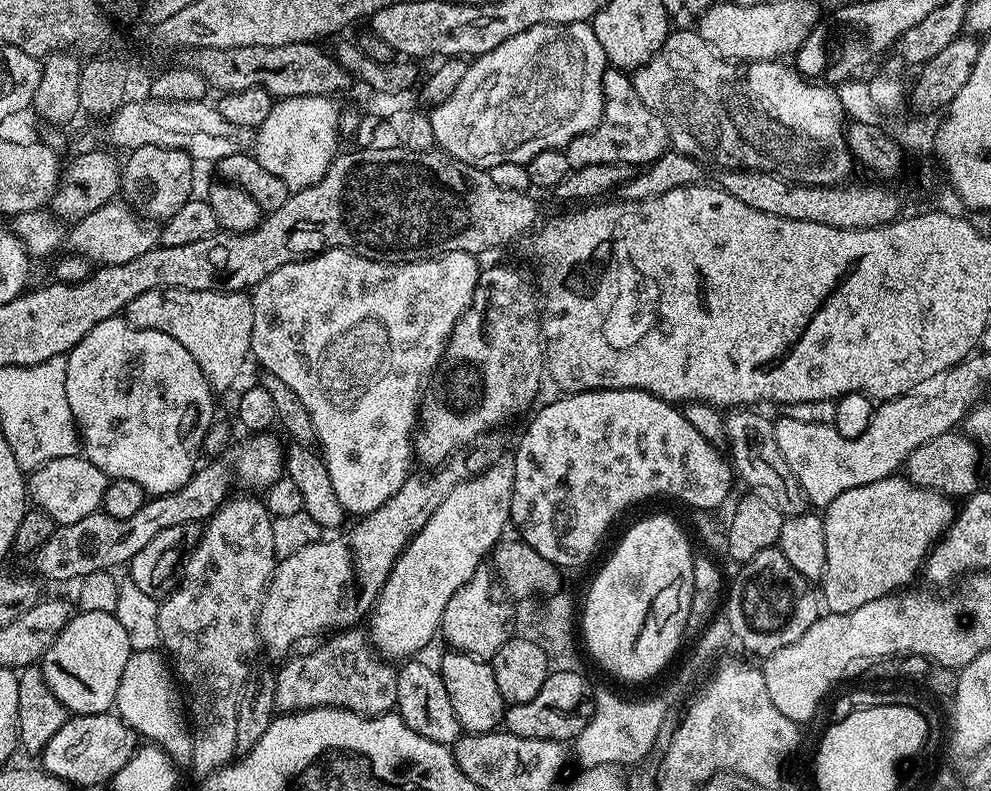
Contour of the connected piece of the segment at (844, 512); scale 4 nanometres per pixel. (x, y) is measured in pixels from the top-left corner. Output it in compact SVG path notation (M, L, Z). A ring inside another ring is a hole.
M893 474L878 482L846 490L846 494L838 494L838 498L834 498L834 502L823 509L822 515L826 530L822 604L828 612L846 614L850 610L858 610L858 606L866 606L866 602L874 602L907 589L911 585L908 583L921 575L924 562L936 541L952 525L956 508L945 493L935 492L932 488L919 488L903 475Z

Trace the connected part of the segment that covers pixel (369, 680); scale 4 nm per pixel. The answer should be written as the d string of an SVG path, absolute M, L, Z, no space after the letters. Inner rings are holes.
M348 626L331 633L329 640L309 650L305 656L285 659L276 675L276 706L281 713L305 712L311 708L345 708L360 716L386 716L398 702L398 671L370 643L370 636L360 626Z

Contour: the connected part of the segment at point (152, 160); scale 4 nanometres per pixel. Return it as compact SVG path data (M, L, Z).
M142 146L131 149L127 156L120 173L120 191L128 207L141 217L155 222L168 220L177 210L182 210L182 206L193 195L194 161L188 153L162 146Z

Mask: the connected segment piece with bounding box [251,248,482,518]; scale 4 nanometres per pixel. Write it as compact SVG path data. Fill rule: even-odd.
M330 248L326 252L315 253L274 270L274 274L257 284L251 293L254 306L251 355L261 364L259 367L263 371L282 378L282 382L286 382L286 386L290 386L290 390L294 390L294 394L302 398L302 406L306 406L306 410L310 412L310 422L314 422L316 438L322 449L324 462L330 470L330 482L334 482L334 494L338 494L338 502L342 502L345 513L352 515L353 512L353 517L369 516L374 510L378 510L390 497L398 494L398 490L408 481L413 471L414 433L418 427L422 393L429 383L428 375L431 372L433 375L439 369L454 326L459 322L460 315L470 306L474 290L480 285L482 264L476 260L479 259L470 252L447 252L429 260L391 264L385 260L362 258L358 254L347 252L345 248Z

